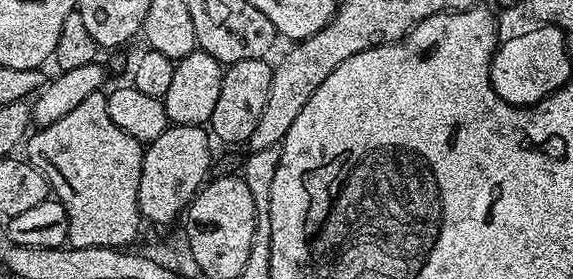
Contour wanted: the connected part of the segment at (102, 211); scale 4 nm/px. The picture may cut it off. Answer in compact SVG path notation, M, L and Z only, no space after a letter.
M98 91L87 95L79 107L67 111L63 119L40 126L28 138L27 160L47 179L50 194L63 203L69 216L68 244L79 247L129 247L137 237L137 228L143 225L139 207L139 175L143 167L145 150L140 141L111 121L106 94Z

